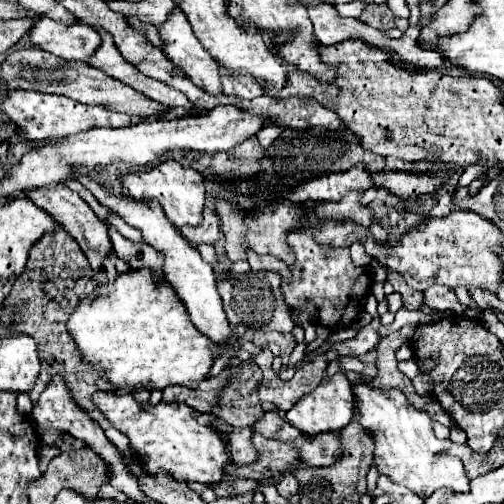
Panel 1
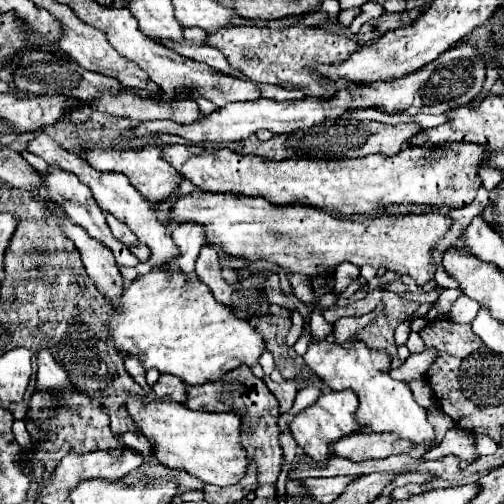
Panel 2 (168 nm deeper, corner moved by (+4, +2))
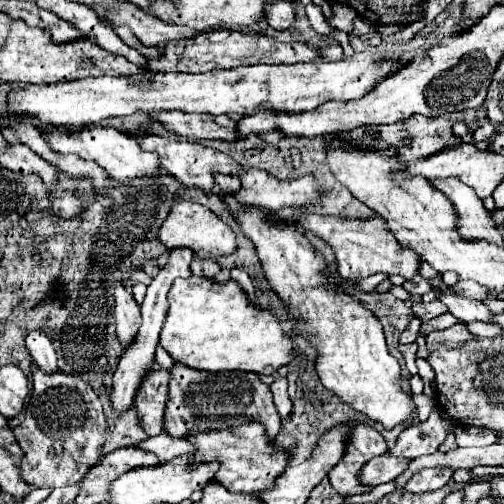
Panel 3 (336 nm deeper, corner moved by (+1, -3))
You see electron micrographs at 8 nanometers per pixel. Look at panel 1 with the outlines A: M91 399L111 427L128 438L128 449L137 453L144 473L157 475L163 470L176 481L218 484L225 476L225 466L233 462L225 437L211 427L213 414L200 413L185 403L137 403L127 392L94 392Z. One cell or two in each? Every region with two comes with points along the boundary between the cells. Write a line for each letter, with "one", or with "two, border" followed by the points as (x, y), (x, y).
A: one

